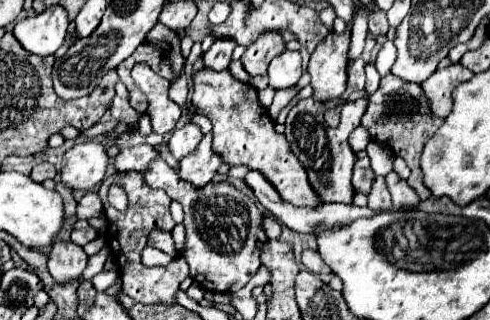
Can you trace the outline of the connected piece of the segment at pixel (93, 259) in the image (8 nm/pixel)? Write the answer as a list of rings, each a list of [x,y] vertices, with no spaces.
[[[104,246],[97,254],[89,257],[87,266],[82,273],[85,280],[91,280],[104,269],[104,264],[109,254],[109,248]]]

